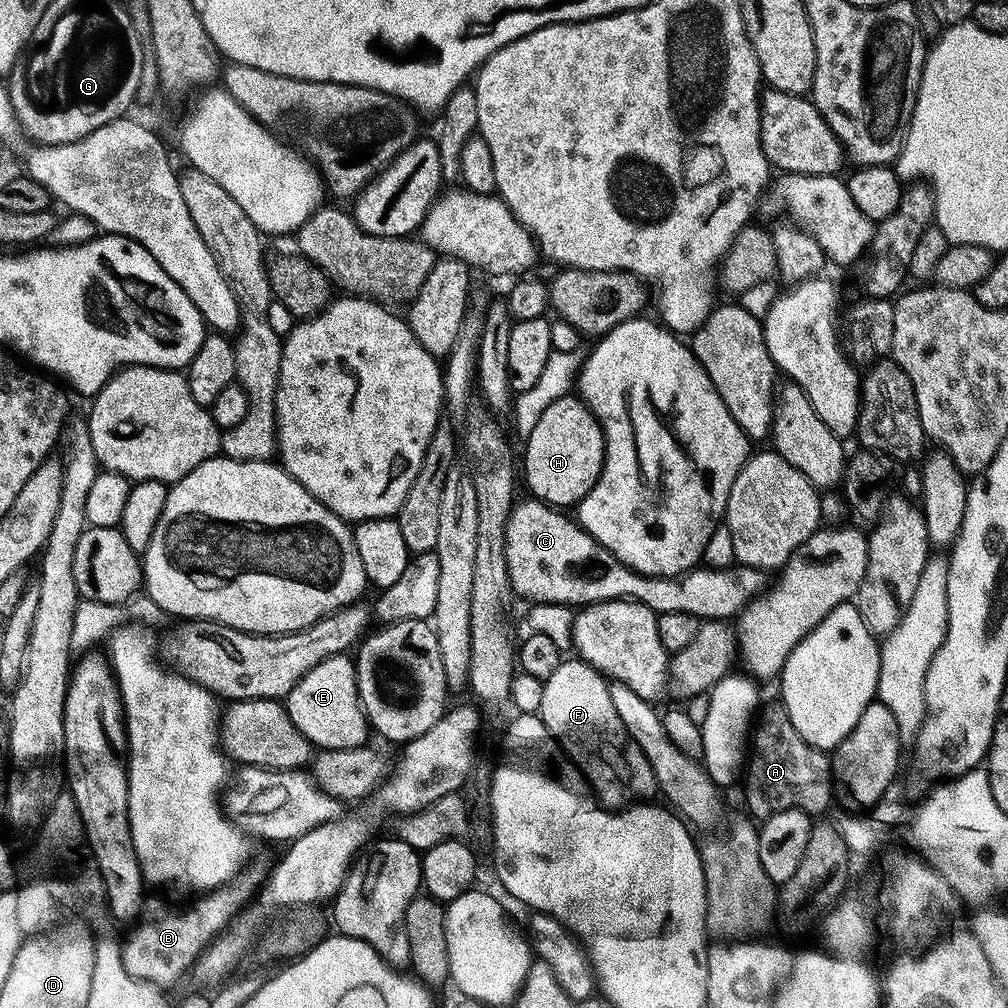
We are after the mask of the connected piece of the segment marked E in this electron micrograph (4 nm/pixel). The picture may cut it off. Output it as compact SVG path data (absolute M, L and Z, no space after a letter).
M351 655L331 656L318 662L318 666L314 666L314 670L306 673L294 690L290 690L286 707L294 726L298 726L317 749L362 748L369 743L370 725L360 704L356 666Z

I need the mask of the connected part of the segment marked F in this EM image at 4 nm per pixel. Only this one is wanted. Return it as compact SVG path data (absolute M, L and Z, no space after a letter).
M565 659L558 666L558 670L554 670L554 674L550 674L550 678L543 681L541 688L544 689L538 693L538 719L541 725L546 729L547 735L556 737L567 759L576 765L587 787L603 807L609 810L623 810L637 802L651 801L655 797L652 795L657 795L658 792L654 770L650 770L646 754L638 750L638 746L624 731L622 718L618 718L618 710L614 710L614 702L610 702L609 681L583 660L571 659Z

